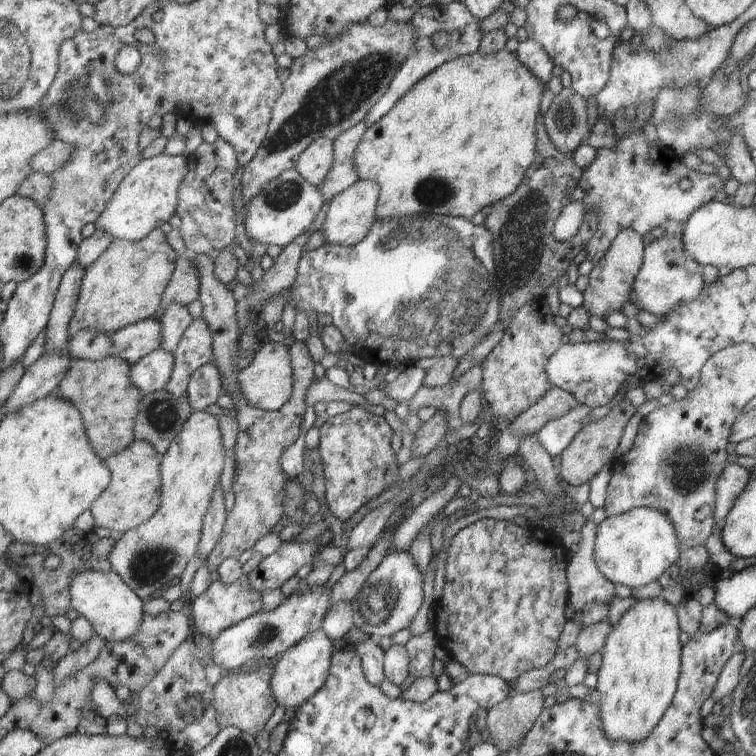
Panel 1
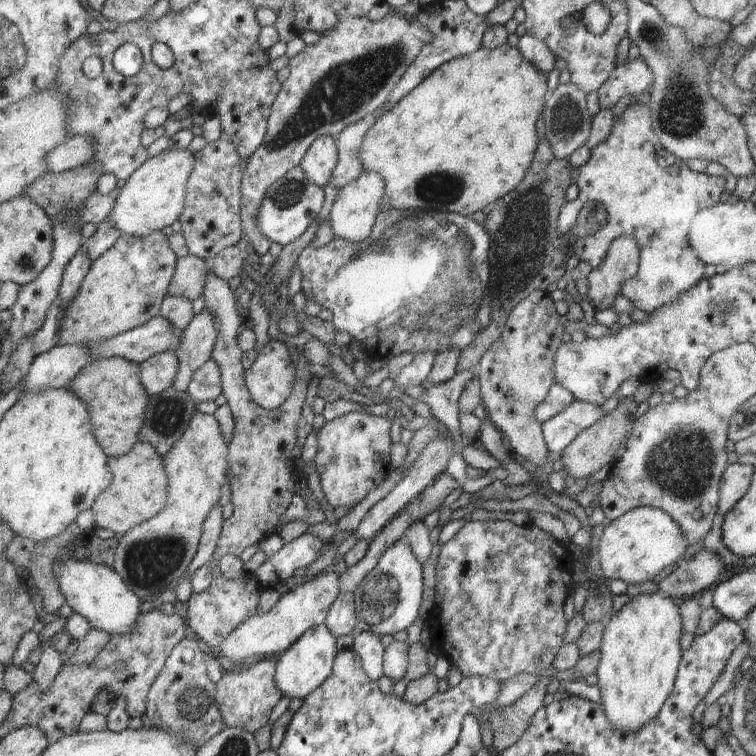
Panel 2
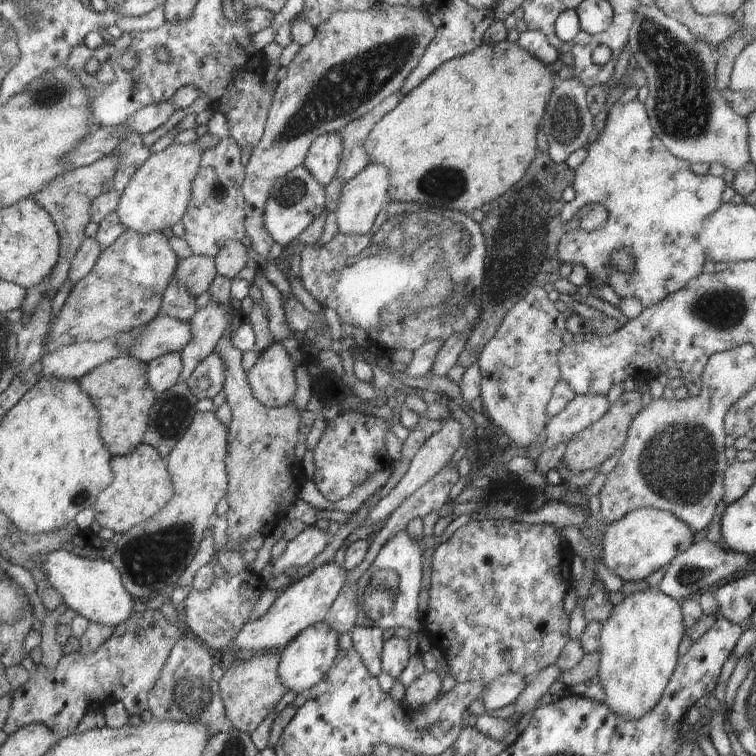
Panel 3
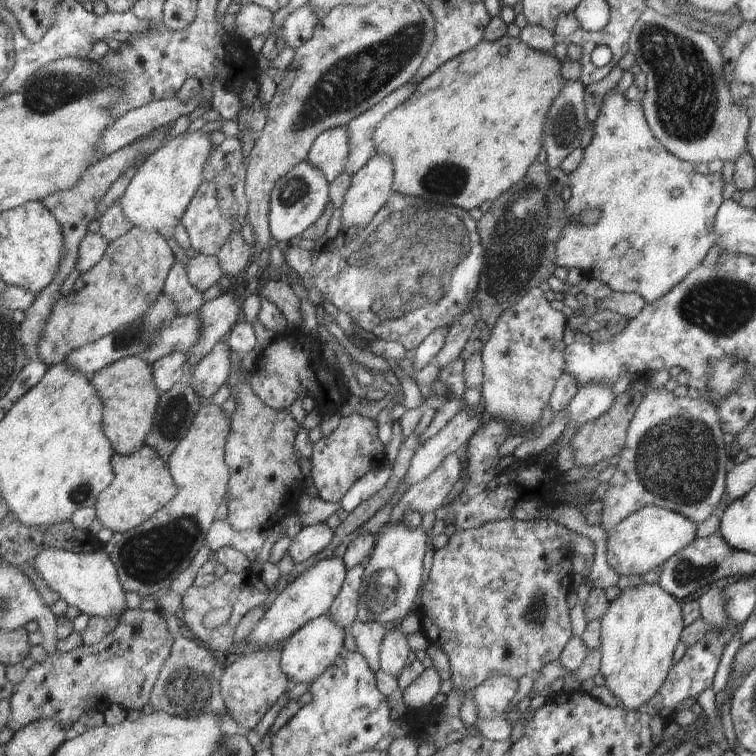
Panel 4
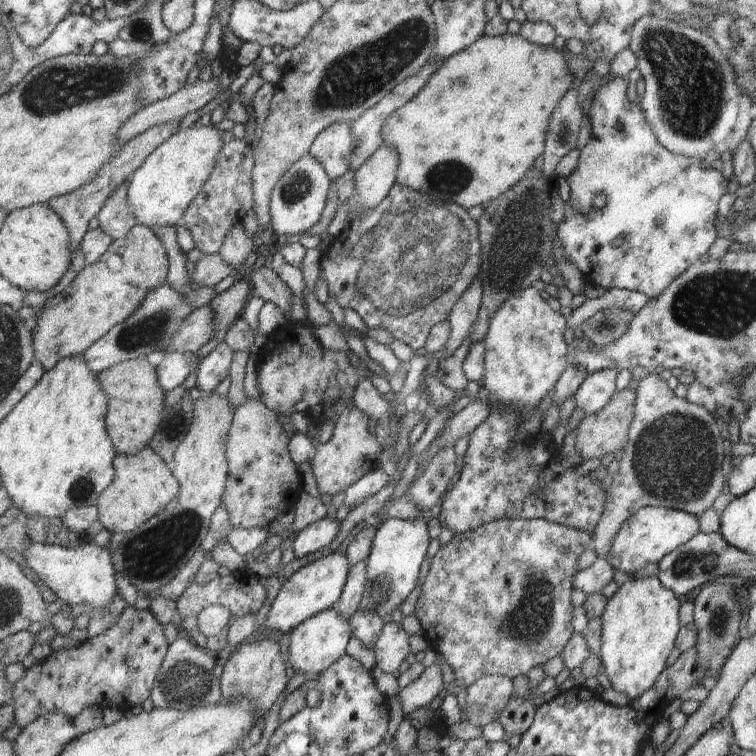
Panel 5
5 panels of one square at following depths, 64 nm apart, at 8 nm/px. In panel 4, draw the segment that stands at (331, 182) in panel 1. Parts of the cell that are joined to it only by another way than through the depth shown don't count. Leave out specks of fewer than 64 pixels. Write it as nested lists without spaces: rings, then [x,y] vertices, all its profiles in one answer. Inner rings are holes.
[[[410,80],[383,98],[376,106],[357,116],[346,125],[350,146],[350,154],[348,154],[346,164],[344,164],[346,174],[353,177],[376,154],[376,148],[372,142],[374,130],[394,108],[406,102],[417,88],[418,82]]]

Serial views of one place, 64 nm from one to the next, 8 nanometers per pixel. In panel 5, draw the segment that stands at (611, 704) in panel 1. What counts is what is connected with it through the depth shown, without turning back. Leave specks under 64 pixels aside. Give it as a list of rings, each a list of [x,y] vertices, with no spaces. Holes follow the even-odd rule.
[[[656,576],[630,578],[607,599],[601,616],[601,651],[599,657],[614,689],[626,694],[629,701],[638,700],[648,692],[674,648],[681,628],[678,620],[682,600],[666,590]]]

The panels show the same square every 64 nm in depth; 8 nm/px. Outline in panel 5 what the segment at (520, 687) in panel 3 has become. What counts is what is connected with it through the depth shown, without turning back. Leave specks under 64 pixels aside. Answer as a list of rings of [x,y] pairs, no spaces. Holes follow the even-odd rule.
[[[500,675],[478,678],[472,686],[465,688],[466,710],[469,723],[482,728],[499,720],[512,696],[513,680]]]

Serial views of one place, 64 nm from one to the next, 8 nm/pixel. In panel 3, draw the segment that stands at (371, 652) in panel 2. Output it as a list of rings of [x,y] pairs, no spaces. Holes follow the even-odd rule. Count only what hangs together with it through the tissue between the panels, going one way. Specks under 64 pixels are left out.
[[[360,625],[353,626],[352,634],[353,649],[360,655],[366,670],[374,678],[383,671],[381,654],[383,651],[383,631],[374,626]]]

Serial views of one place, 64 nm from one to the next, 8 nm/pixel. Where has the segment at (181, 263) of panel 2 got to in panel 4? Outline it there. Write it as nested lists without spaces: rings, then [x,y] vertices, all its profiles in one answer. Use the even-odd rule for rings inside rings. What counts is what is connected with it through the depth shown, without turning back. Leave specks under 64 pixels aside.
[[[198,254],[196,258],[190,259],[190,262],[184,265],[184,270],[190,284],[200,292],[205,292],[227,276],[220,268],[217,256],[212,255]]]

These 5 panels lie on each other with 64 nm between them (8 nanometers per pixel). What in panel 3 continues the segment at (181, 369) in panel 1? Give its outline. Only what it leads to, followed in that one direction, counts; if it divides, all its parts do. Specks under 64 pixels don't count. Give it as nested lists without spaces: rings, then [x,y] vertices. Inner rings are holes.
[[[212,301],[195,312],[190,320],[192,340],[179,352],[182,356],[179,382],[186,383],[196,366],[215,352],[216,345],[232,324],[230,314],[233,312],[232,306],[226,308],[224,304]]]

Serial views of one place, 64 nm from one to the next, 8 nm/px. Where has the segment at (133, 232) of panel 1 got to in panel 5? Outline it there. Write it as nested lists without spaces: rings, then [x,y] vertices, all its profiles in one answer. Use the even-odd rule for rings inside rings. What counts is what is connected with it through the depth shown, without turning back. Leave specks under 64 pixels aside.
[[[193,124],[177,131],[146,157],[144,164],[128,178],[130,186],[127,186],[128,210],[140,225],[150,228],[181,223],[190,202],[196,198],[214,170],[214,162],[224,146],[223,134],[224,131],[219,130],[216,124]]]

